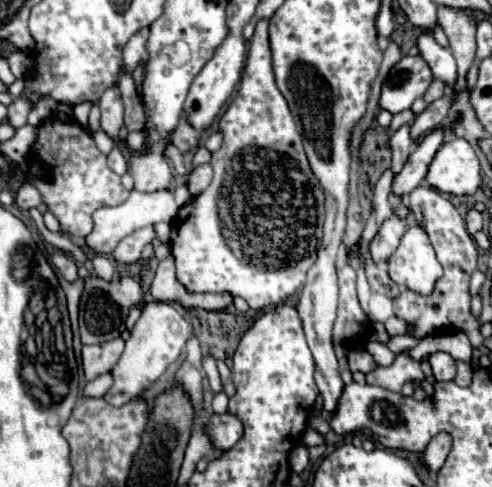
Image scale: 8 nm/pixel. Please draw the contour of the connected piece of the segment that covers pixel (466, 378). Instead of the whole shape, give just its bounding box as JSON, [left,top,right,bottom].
[454,361,472,387]

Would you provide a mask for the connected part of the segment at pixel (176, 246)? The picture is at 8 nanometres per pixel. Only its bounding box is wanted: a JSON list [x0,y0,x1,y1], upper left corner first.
[170,19,324,311]

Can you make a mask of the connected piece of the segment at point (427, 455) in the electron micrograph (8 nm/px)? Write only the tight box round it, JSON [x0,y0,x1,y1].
[424,433,452,471]

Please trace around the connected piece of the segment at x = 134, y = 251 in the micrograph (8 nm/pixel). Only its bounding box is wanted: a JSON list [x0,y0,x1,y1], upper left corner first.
[112,225,156,265]

